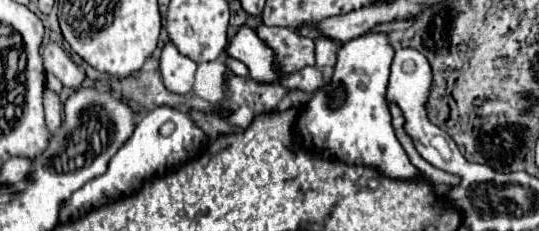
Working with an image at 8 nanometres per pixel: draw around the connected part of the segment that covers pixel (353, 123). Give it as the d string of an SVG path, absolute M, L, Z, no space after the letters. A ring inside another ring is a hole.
M368 33L352 39L338 51L332 83L324 91L316 91L298 117L296 135L306 147L320 157L332 157L356 165L372 165L382 175L392 179L410 179L420 173L408 161L408 155L394 133L392 115L386 103L392 57L394 49L388 47L388 37L382 33ZM340 87L344 89L346 99L340 107L330 107L328 97L332 97L332 93Z

